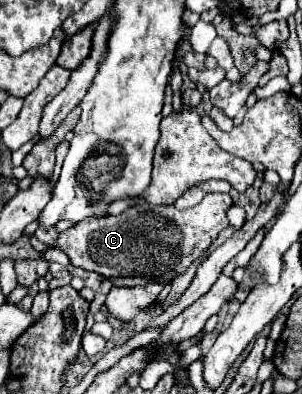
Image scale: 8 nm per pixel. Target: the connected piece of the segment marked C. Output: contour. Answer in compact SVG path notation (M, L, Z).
M208 194L200 204L190 210L178 210L176 206L152 206L152 204L136 204L126 208L118 216L104 216L104 218L86 218L74 224L70 230L60 234L60 250L68 254L70 262L78 268L96 272L104 278L126 278L126 276L140 276L140 278L164 278L174 280L176 276L184 274L192 262L200 260L200 256L212 246L222 230L228 228L226 210L232 206L230 194Z

